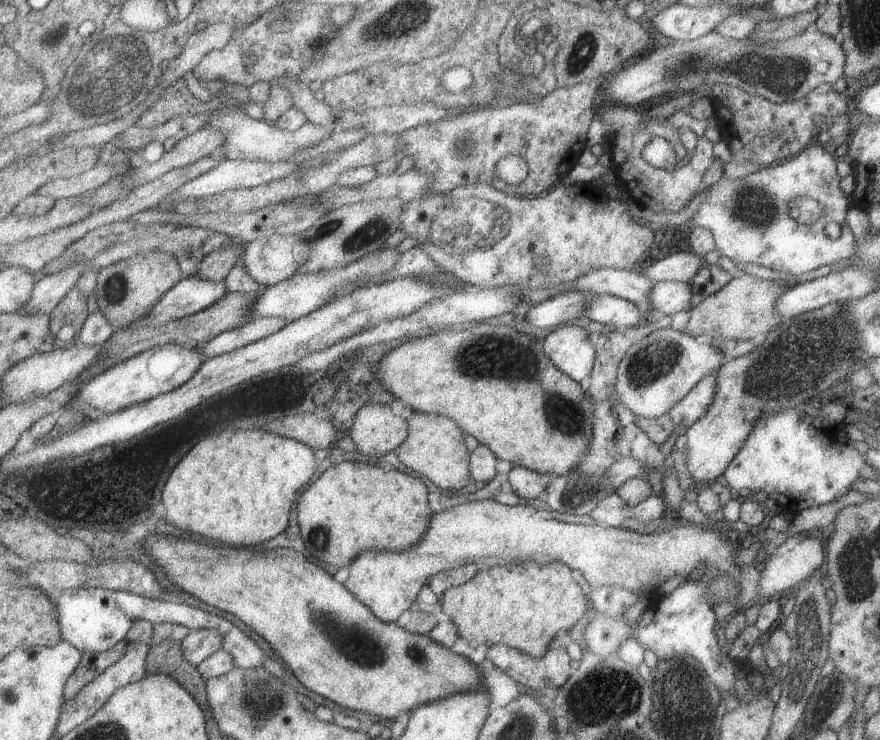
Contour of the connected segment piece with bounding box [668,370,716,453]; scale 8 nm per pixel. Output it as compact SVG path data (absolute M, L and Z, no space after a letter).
M711 370L709 374L705 374L704 378L668 411L676 429L680 430L677 440L673 442L673 449L678 452L683 453L685 450L685 436L682 430L693 424L697 418L701 418L707 412L707 406L711 404L715 392L715 372L716 370Z

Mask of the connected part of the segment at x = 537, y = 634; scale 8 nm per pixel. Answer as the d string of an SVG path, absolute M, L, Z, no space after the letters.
M559 561L545 566L539 562L519 562L482 567L467 584L447 590L441 605L470 647L503 644L533 658L545 658L555 636L561 630L569 634L569 628L587 612L587 598L573 578L573 569Z

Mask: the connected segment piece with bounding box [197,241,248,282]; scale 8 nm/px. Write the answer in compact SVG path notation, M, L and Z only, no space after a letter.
M240 241L221 246L199 264L197 276L214 282L226 281L233 268L237 266L237 262L243 258L247 247L247 243Z

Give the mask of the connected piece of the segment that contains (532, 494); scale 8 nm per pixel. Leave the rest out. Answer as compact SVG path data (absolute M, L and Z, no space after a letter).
M515 465L508 473L509 482L513 490L523 500L540 499L544 496L545 490L549 488L553 476L535 472L531 468Z

